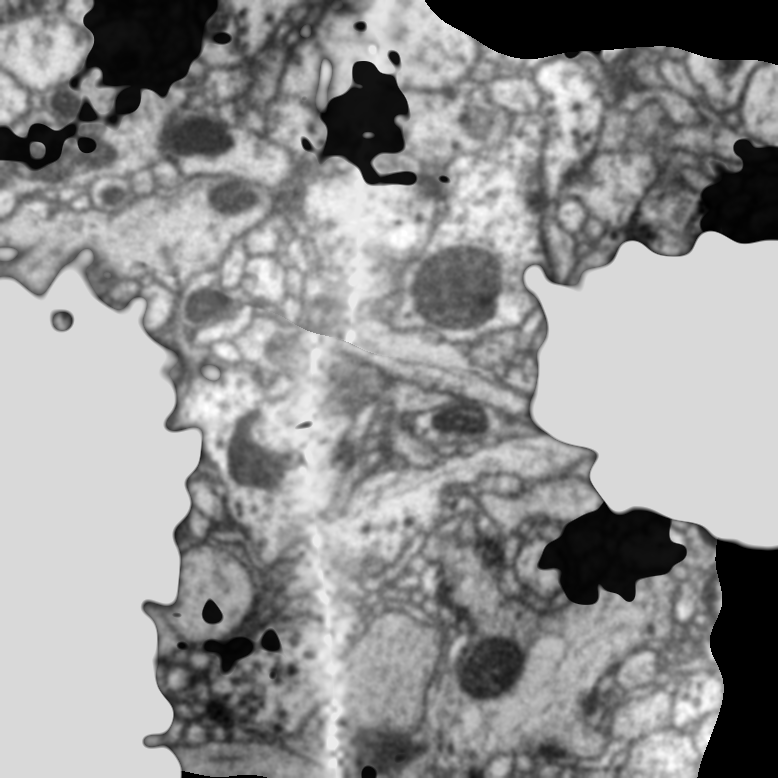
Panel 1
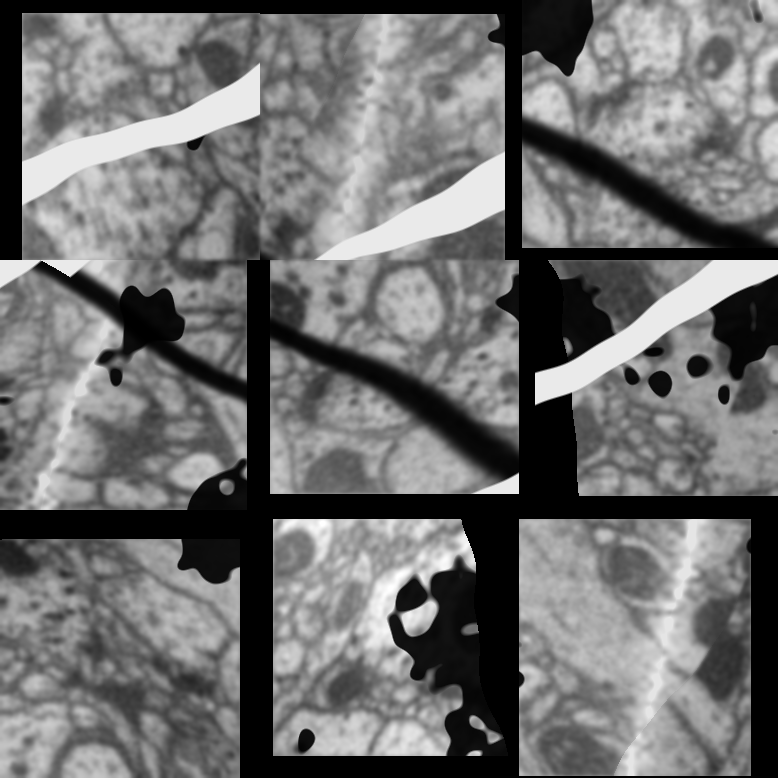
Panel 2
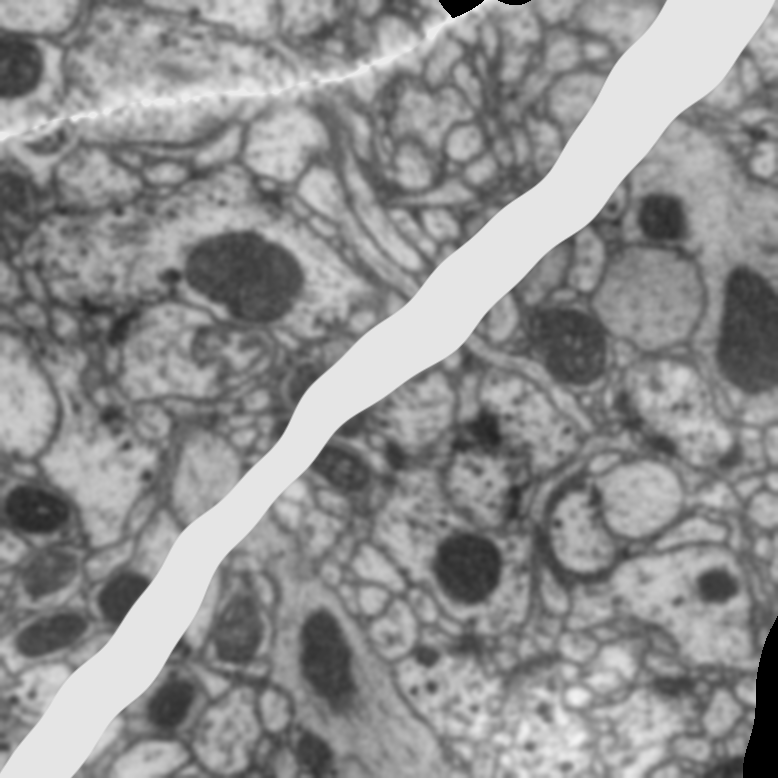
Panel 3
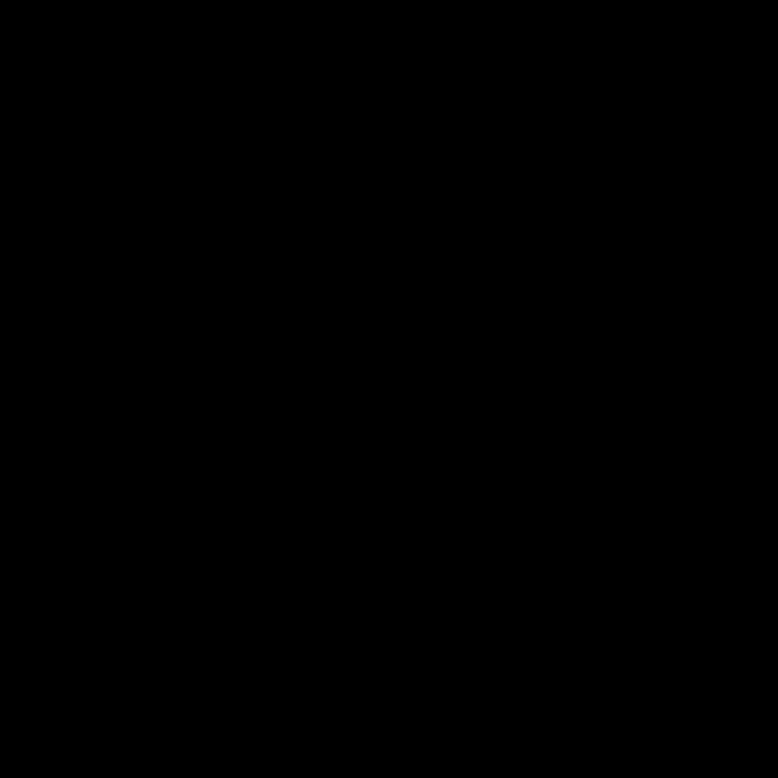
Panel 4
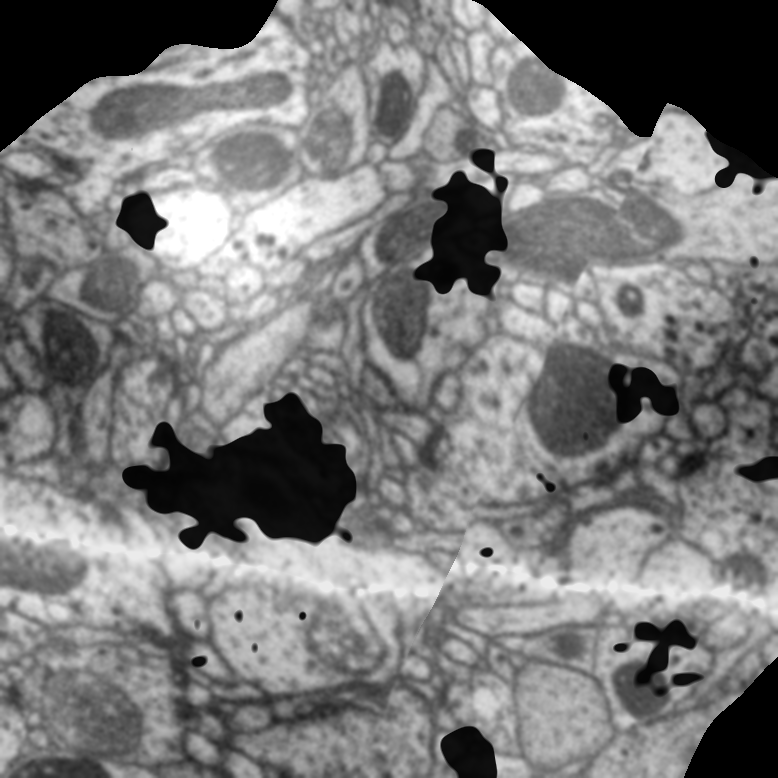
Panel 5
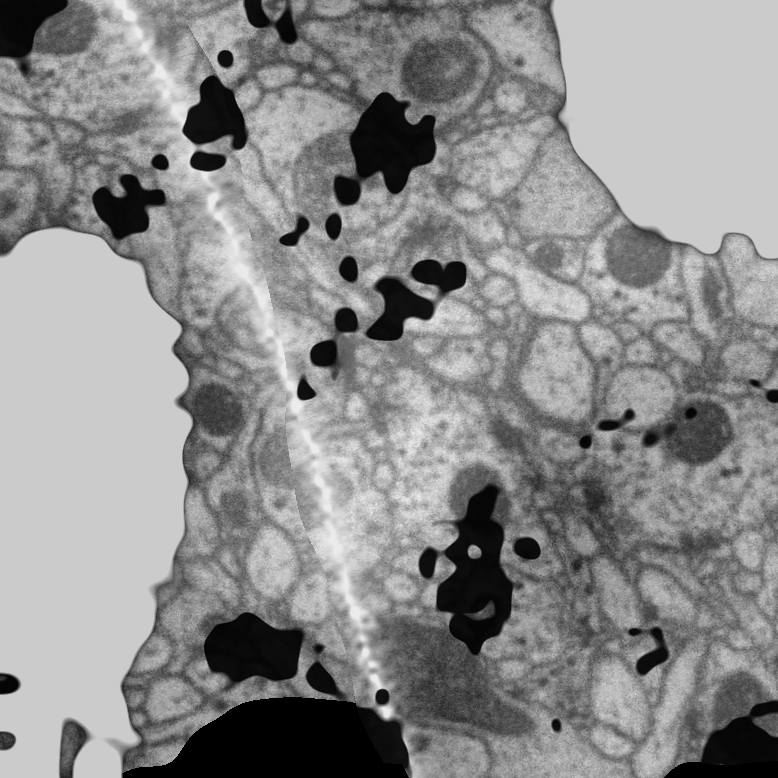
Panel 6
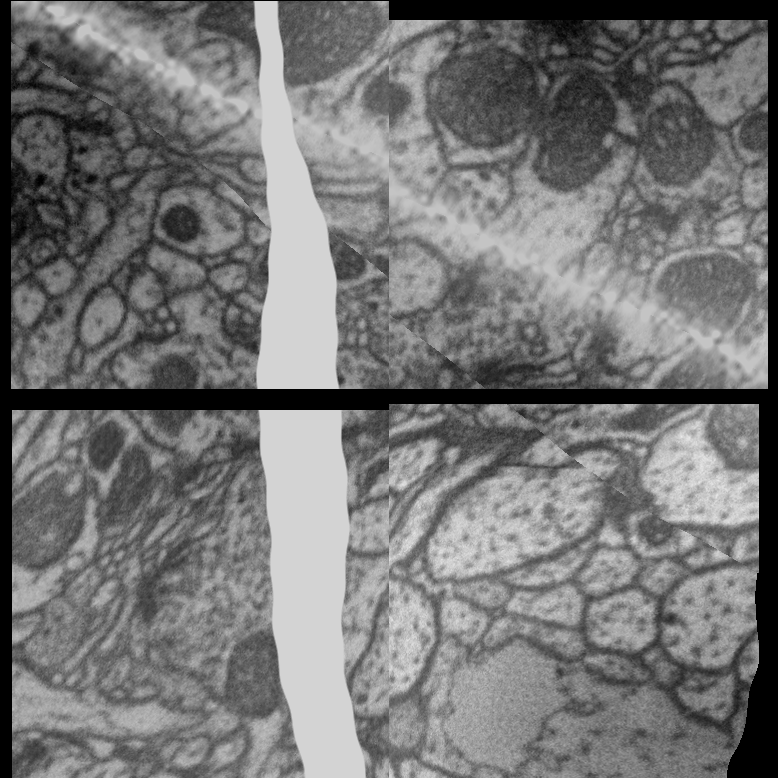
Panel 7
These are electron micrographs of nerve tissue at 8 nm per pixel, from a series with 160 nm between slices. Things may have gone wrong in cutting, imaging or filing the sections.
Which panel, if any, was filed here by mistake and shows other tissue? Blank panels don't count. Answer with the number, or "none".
7

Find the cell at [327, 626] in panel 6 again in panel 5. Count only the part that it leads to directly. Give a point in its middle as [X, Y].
[572, 179]

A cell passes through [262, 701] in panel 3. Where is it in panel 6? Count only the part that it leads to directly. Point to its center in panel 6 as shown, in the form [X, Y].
[308, 602]

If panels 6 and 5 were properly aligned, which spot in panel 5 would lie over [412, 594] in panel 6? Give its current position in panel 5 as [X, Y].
[547, 295]

